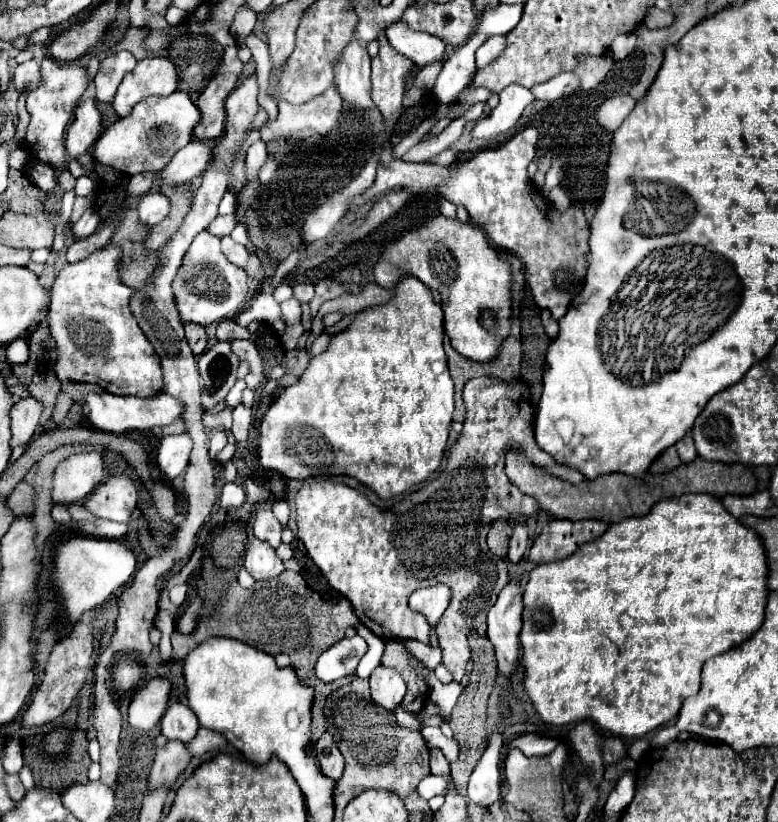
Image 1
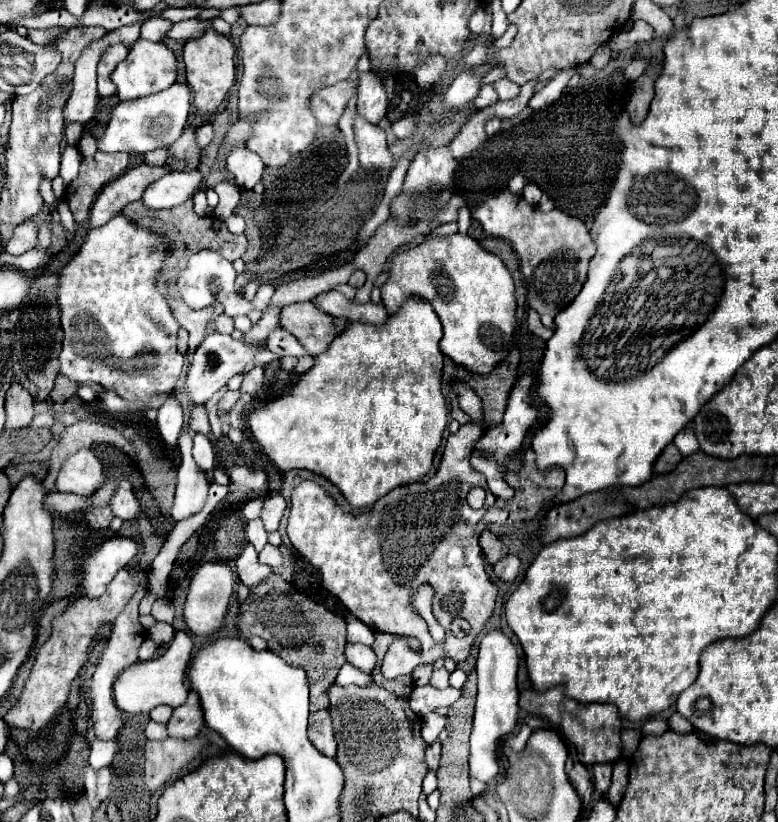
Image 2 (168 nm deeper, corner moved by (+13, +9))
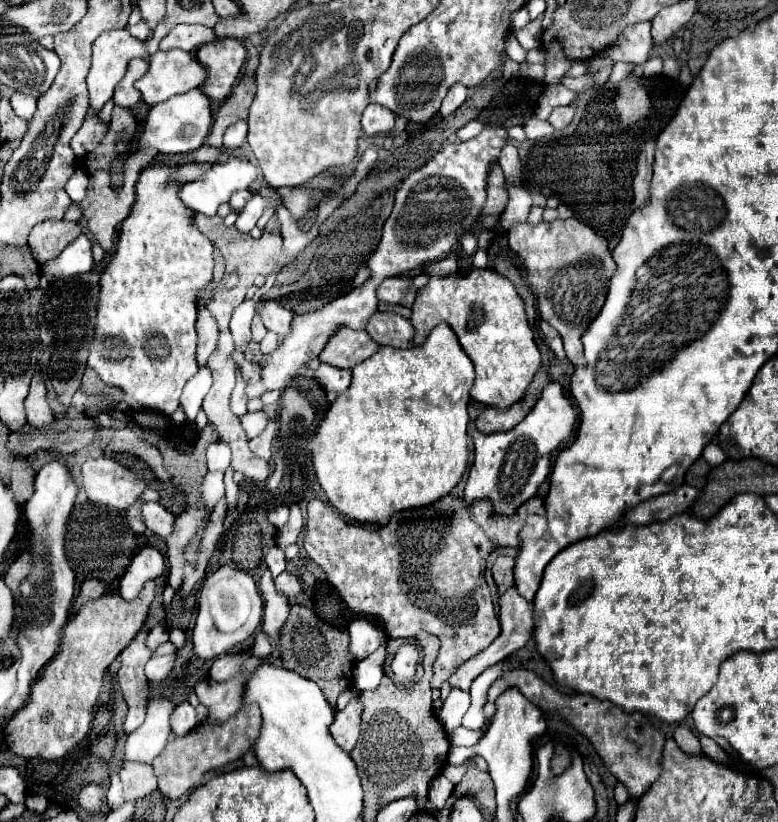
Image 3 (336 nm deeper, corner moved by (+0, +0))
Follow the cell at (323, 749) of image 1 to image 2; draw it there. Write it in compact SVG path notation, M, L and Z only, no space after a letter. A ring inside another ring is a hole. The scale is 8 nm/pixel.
M318 710L310 714L308 722L308 738L324 756L336 756L336 740L332 730L332 720L328 710Z

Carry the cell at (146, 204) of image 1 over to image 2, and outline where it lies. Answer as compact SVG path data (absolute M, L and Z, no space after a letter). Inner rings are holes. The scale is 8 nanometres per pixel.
M198 170L194 172L170 172L162 176L160 180L152 182L142 196L142 202L150 210L160 208L174 208L182 204L184 200L192 198L198 184L202 180L202 174Z

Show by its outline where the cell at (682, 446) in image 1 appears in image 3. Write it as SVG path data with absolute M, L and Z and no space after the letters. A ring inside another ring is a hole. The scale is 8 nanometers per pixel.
M709 443L709 445L705 447L705 451L703 451L703 457L705 457L707 463L711 463L713 467L725 463L725 459L727 459L725 453L723 453L723 449L721 449L717 443Z

